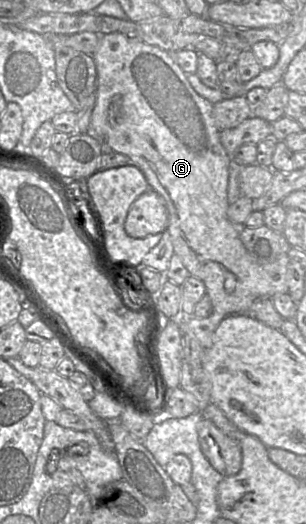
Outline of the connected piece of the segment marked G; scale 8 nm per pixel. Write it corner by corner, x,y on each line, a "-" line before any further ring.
109,33
100,36
92,56
97,69
97,91
85,134
100,139
105,149
125,155
142,171
150,189
163,198
168,213
167,231
174,253
190,276
203,282
205,295
212,304
212,314
207,318
182,318
182,331
193,336
203,350
208,350
213,344
215,330
226,316
248,314
251,304
259,297
288,293
289,258
283,255
275,262
261,265
244,249
238,235
239,227
227,219
230,158
220,143
219,130
213,118
213,104
193,89
187,74
171,53
121,33

